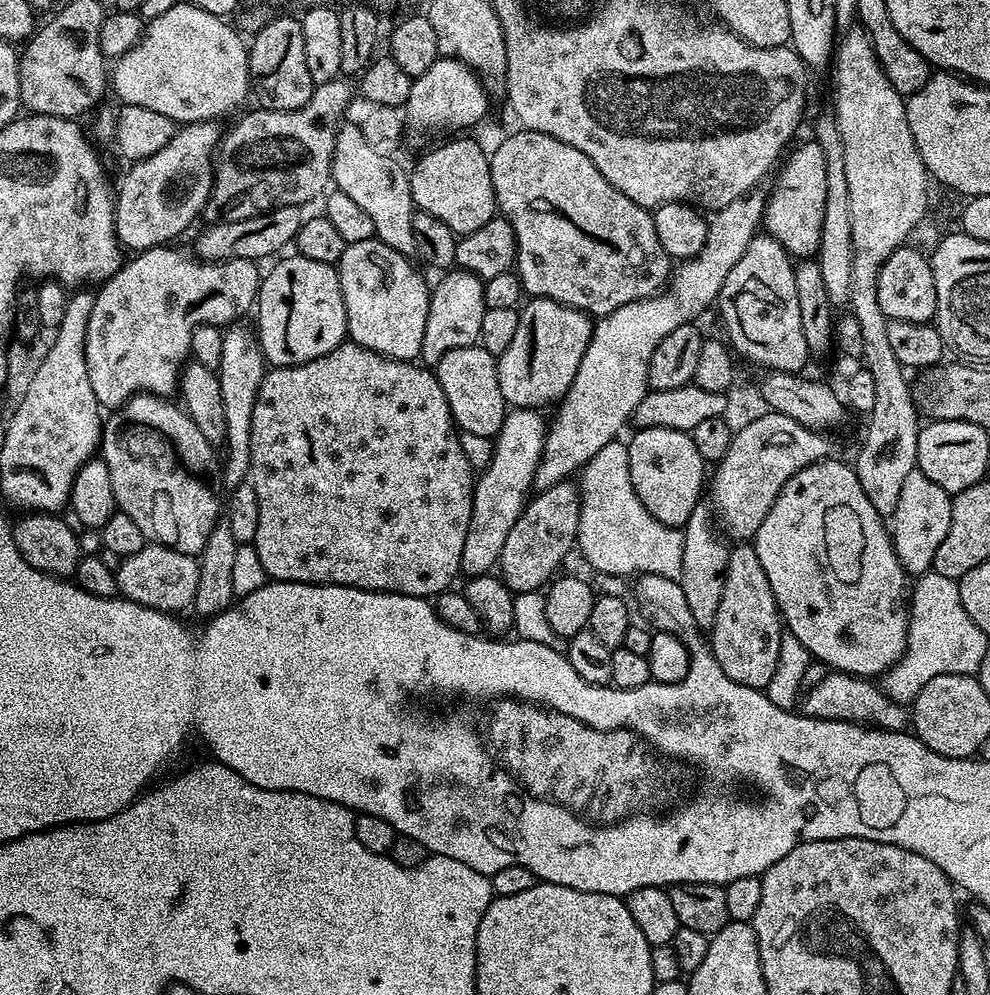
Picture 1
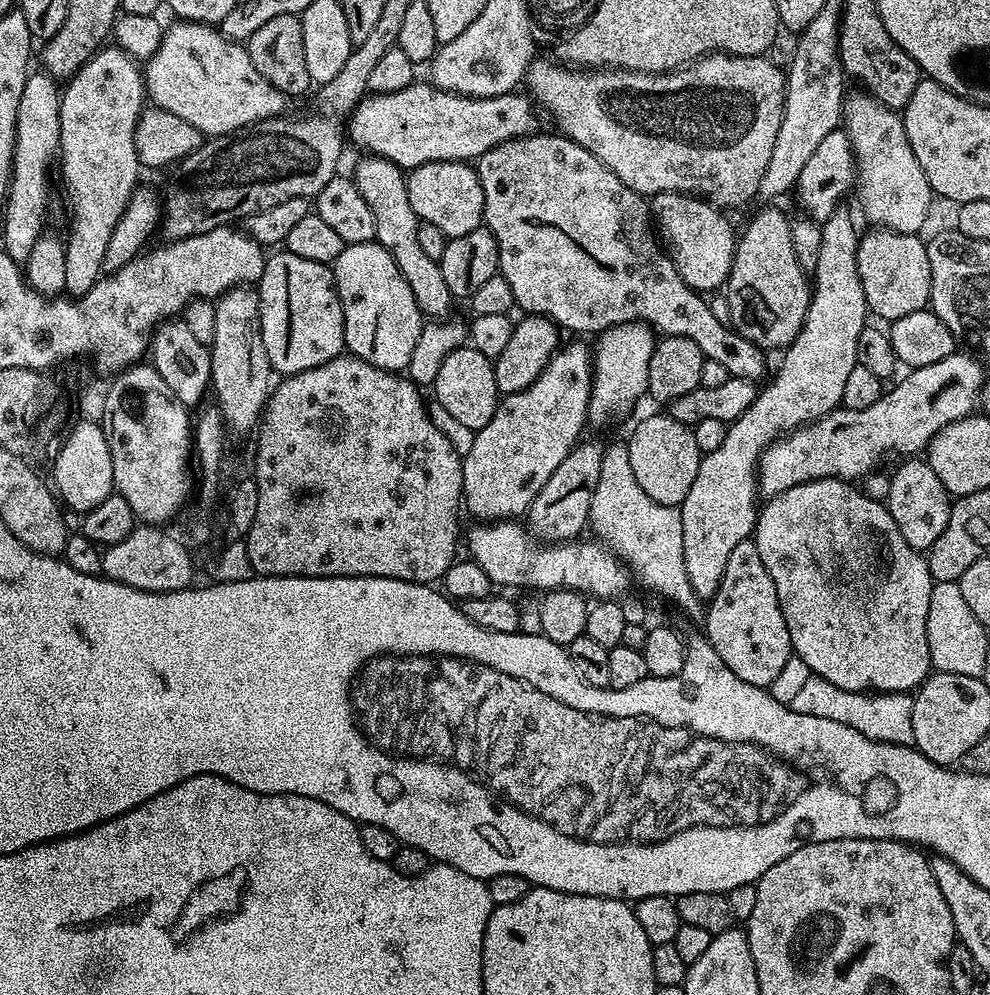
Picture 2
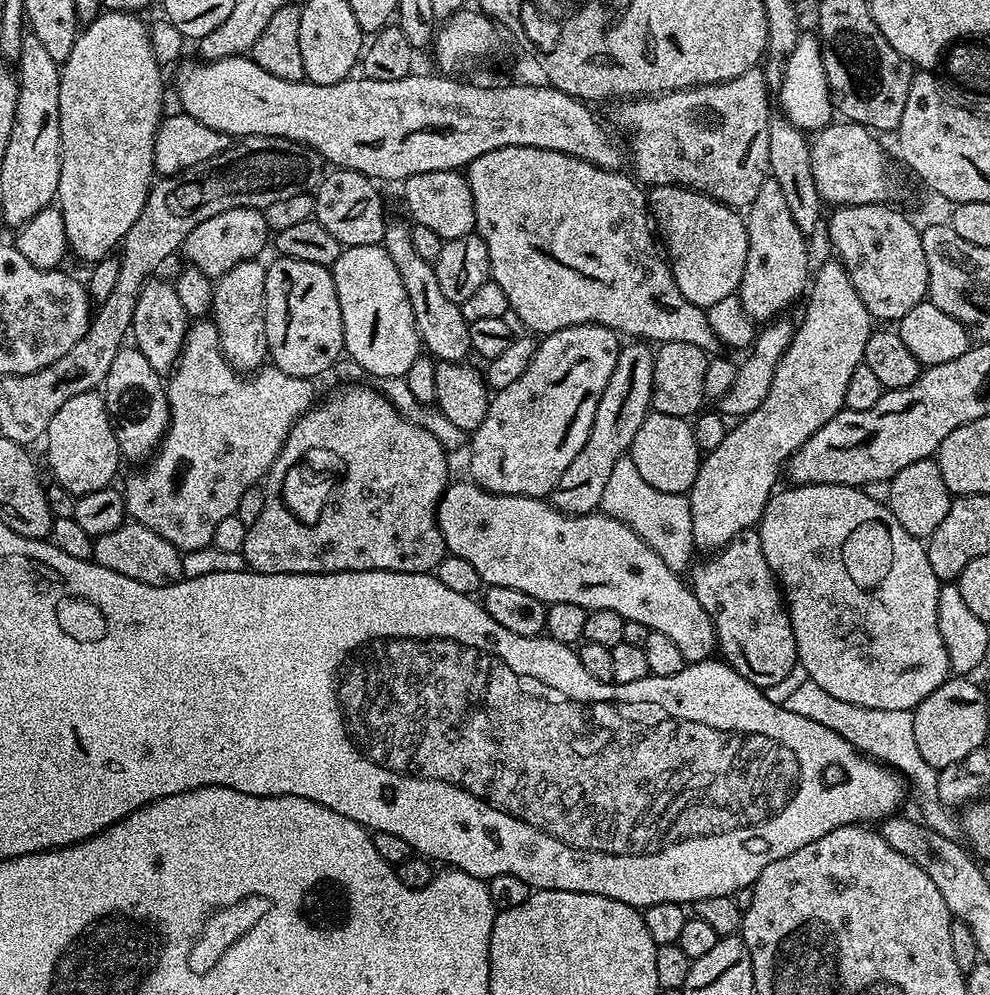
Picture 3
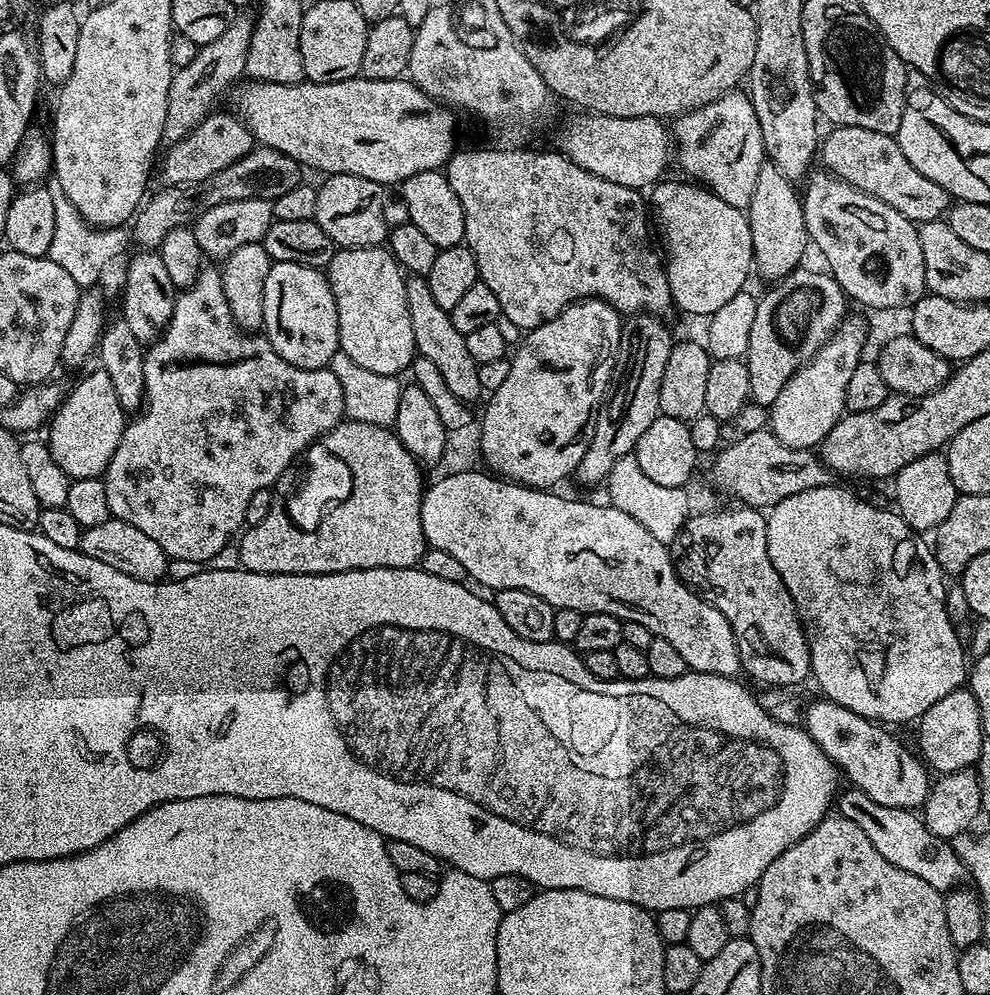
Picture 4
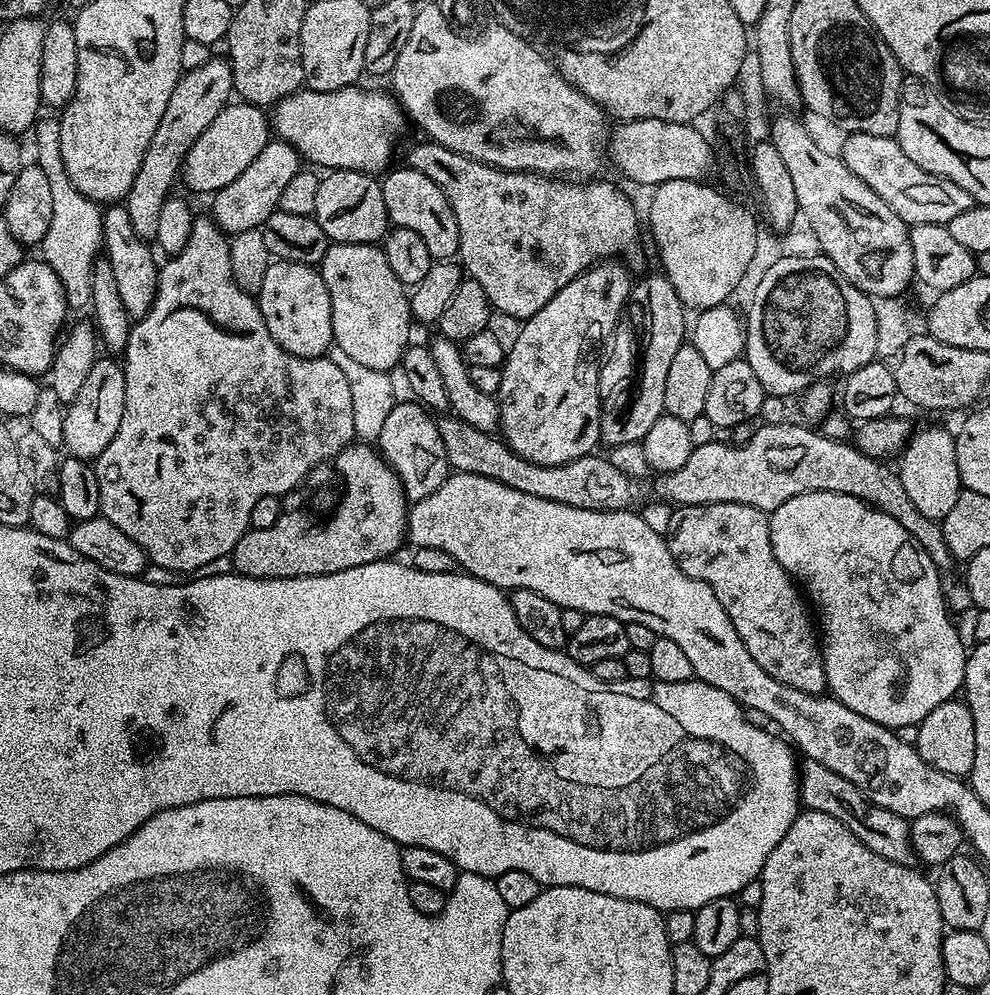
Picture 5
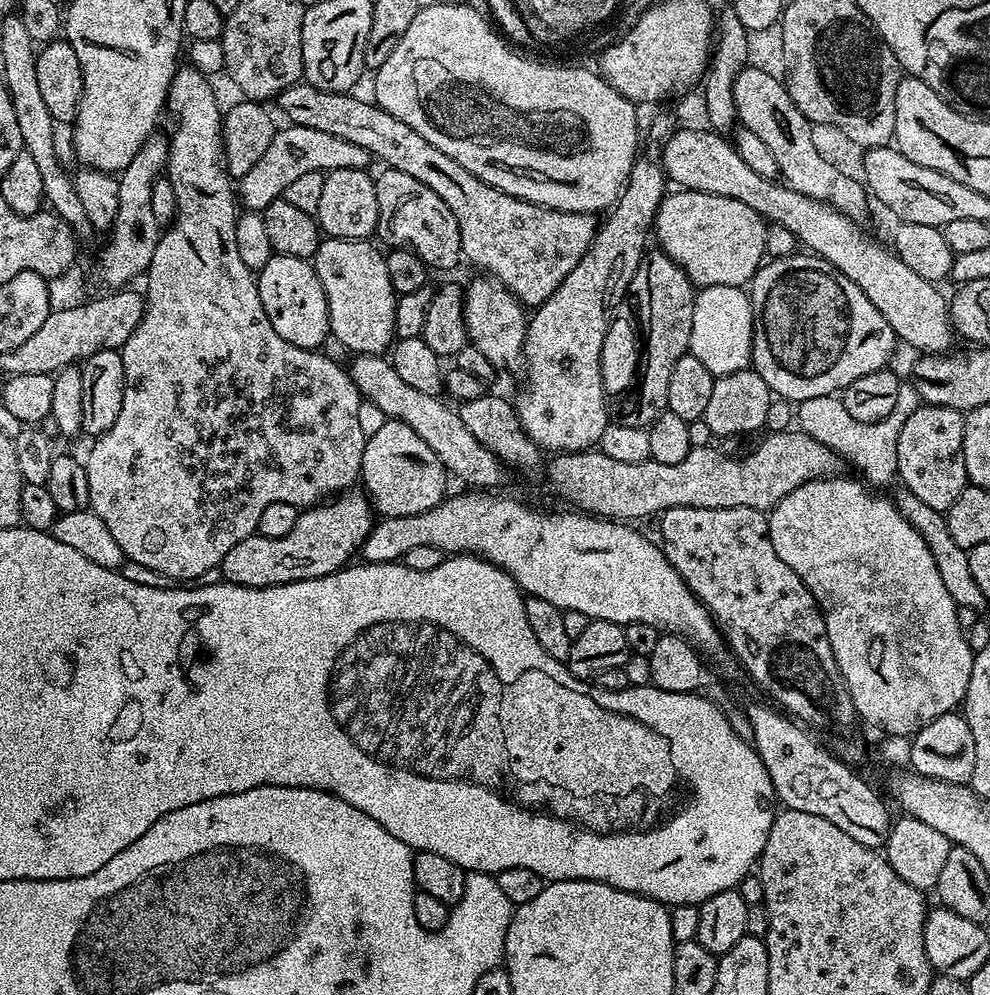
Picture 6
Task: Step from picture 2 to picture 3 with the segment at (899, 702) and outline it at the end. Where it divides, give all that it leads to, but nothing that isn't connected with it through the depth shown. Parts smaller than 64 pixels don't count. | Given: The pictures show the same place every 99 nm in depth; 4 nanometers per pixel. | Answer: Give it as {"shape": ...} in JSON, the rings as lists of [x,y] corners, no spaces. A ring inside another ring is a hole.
{"shape":[[[807,680],[783,704],[792,714],[800,714],[804,718],[811,718],[827,729],[834,730],[846,738],[856,750],[863,752],[871,759],[885,763],[904,775],[910,782],[910,802],[916,806],[919,821],[936,834],[940,834],[950,841],[961,841],[963,827],[952,816],[938,795],[939,769],[930,766],[926,758],[919,753],[918,742],[915,741],[913,711],[879,710],[873,707],[854,706],[853,703],[839,701],[818,686],[813,680]],[[912,780],[913,782],[912,782]],[[913,786],[913,788],[912,788]],[[913,796],[913,798],[912,798]]]}

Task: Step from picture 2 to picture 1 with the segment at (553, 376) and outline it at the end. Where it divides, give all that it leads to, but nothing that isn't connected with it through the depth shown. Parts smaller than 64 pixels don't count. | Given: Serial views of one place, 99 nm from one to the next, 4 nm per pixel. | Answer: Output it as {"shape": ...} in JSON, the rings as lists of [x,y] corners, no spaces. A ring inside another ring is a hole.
{"shape":[[[512,408],[505,415],[500,432],[494,437],[492,445],[492,457],[490,462],[475,477],[472,486],[472,513],[470,514],[470,530],[466,530],[466,546],[462,546],[462,562],[460,571],[465,577],[487,576],[499,565],[502,546],[506,546],[506,537],[514,522],[524,512],[524,506],[530,499],[535,482],[535,471],[543,454],[544,439],[546,433],[546,420],[535,408]]]}

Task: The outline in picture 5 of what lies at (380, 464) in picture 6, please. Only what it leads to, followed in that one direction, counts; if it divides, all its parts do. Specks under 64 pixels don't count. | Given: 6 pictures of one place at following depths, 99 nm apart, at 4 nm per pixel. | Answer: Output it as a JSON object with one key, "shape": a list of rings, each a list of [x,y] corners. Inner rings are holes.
{"shape":[[[408,400],[397,402],[390,414],[386,414],[386,422],[380,424],[378,451],[396,471],[396,477],[404,487],[404,495],[409,501],[415,502],[426,498],[426,494],[434,494],[434,490],[442,486],[442,482],[450,475],[450,465],[433,413],[423,404]]]}

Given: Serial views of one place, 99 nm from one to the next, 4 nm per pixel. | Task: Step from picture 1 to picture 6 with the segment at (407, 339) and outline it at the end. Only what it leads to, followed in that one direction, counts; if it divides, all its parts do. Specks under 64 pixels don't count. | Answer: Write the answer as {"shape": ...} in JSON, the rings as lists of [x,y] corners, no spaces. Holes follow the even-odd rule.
{"shape":[[[324,238],[316,251],[314,267],[326,294],[328,327],[349,353],[379,356],[387,353],[393,343],[398,293],[390,286],[384,258],[385,253],[368,240]]]}

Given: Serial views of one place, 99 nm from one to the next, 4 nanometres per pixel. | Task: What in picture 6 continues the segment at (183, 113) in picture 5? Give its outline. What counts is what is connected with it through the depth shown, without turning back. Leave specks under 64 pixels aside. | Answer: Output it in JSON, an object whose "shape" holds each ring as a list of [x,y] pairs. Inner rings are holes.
{"shape":[[[153,134],[146,138],[142,150],[134,154],[134,159],[130,166],[123,168],[118,174],[118,214],[112,227],[110,235],[107,237],[108,245],[100,252],[100,276],[109,285],[112,290],[120,290],[131,282],[135,276],[143,277],[150,266],[150,258],[154,258],[154,249],[157,248],[158,242],[162,235],[162,225],[158,218],[154,218],[153,203],[150,202],[150,190],[154,190],[154,181],[161,179],[162,173],[168,166],[168,142],[167,135]]]}

